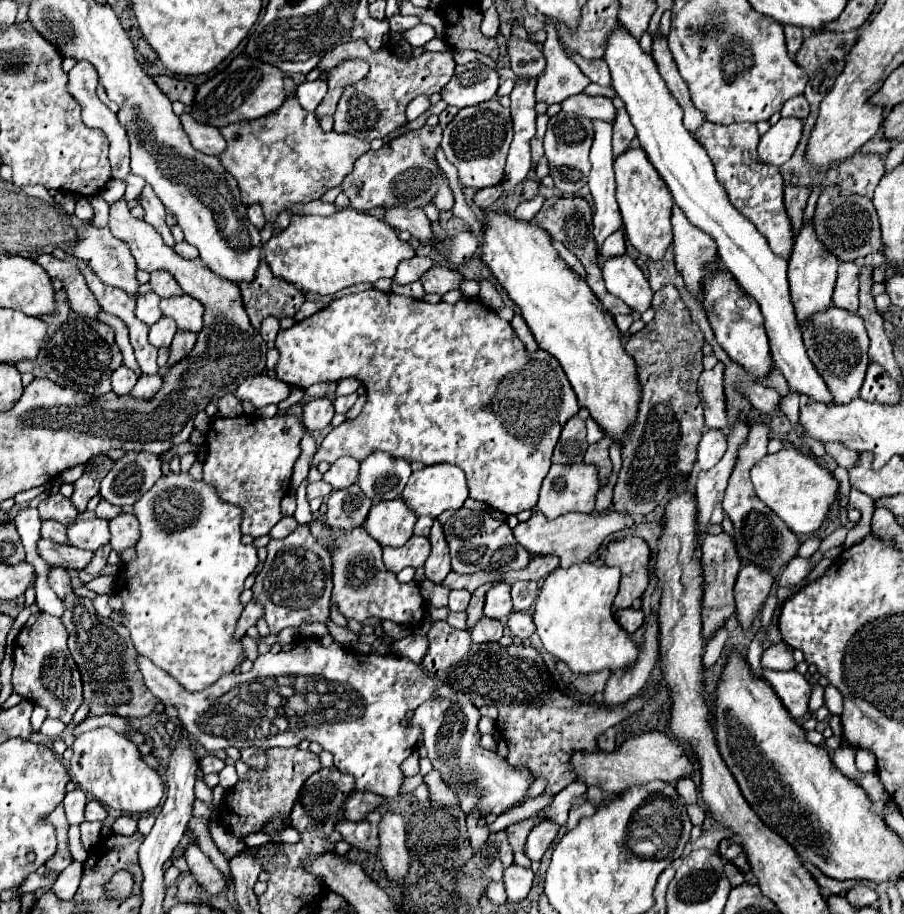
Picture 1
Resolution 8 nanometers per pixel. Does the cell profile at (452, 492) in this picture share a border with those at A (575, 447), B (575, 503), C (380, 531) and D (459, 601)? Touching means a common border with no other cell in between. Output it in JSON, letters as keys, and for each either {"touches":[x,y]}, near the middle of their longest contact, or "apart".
{"A":"apart","B":"apart","C":{"touches":[409,506]},"D":"apart"}

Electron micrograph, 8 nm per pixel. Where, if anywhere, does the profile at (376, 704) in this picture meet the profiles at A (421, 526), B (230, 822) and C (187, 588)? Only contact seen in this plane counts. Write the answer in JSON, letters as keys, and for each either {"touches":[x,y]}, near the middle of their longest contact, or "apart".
{"A":"apart","B":{"touches":[281,747]},"C":{"touches":[177,680]}}

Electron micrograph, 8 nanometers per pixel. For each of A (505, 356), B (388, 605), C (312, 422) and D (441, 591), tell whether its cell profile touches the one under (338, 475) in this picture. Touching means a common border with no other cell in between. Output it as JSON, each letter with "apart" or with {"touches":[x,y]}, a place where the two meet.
{"A":{"touches":[346,456]},"B":"apart","C":"apart","D":"apart"}

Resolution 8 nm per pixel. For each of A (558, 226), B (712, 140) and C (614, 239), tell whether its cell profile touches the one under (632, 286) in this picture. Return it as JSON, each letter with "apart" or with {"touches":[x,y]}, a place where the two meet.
{"A":{"touches":[611,293]},"B":"apart","C":{"touches":[616,255]}}

